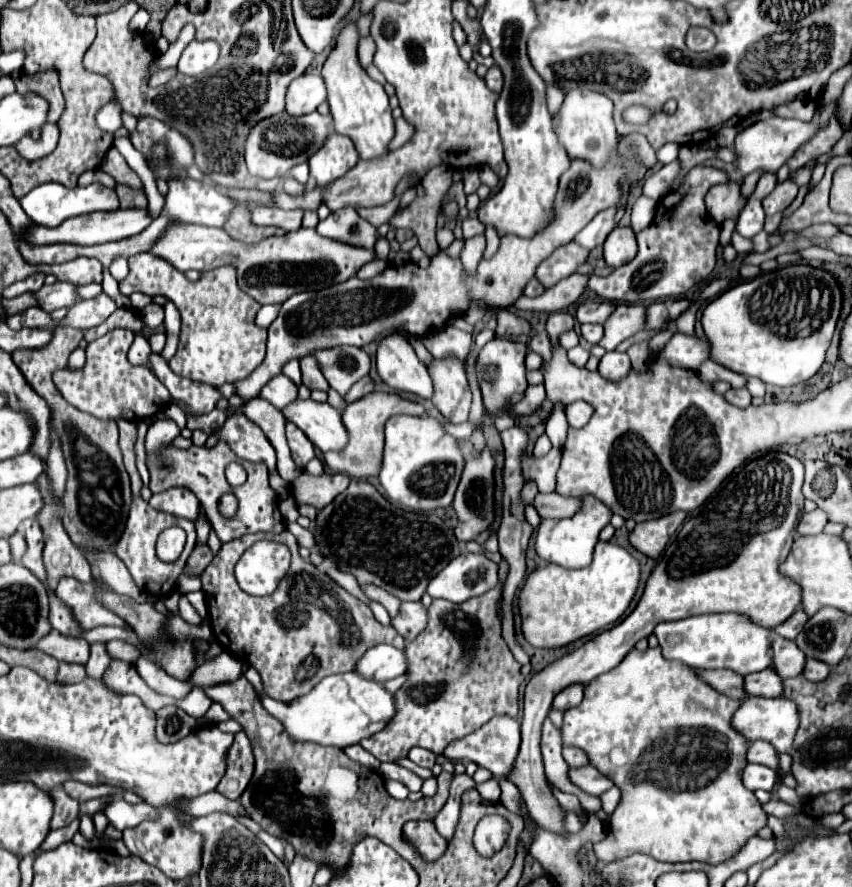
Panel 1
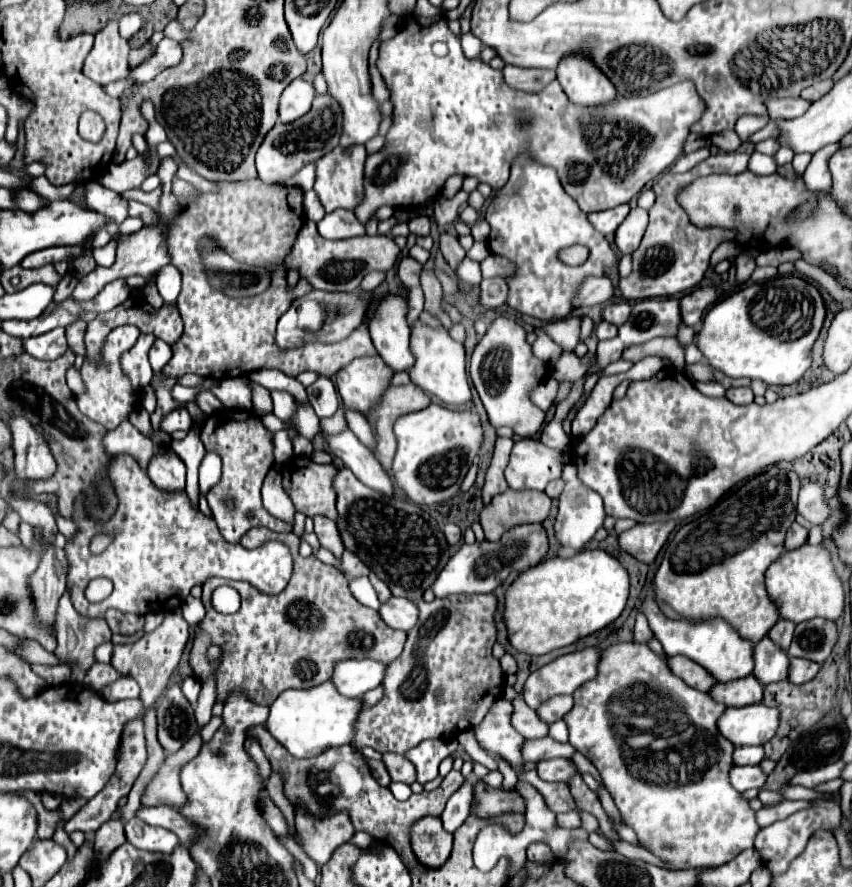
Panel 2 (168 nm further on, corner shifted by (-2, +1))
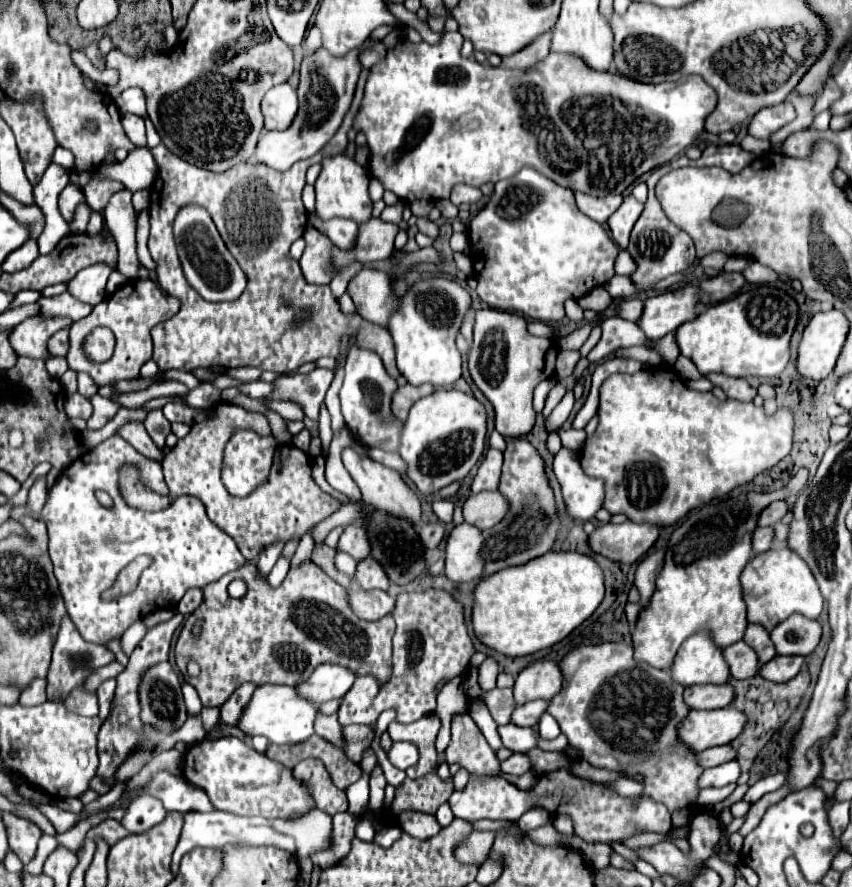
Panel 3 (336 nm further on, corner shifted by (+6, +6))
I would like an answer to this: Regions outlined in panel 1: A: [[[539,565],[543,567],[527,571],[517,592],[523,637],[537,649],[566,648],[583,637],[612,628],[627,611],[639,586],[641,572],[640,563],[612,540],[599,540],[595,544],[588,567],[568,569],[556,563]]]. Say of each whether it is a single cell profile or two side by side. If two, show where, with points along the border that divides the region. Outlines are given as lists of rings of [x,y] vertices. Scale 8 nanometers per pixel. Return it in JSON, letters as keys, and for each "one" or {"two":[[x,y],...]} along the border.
{"A":"one"}

